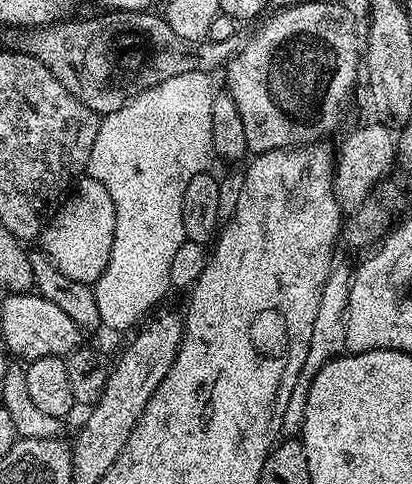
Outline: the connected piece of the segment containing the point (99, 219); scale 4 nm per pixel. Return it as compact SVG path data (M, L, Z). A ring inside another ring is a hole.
M91 178L81 179L75 188L45 223L44 231L38 237L38 244L44 255L52 260L53 266L62 270L62 274L66 274L66 278L74 278L74 282L95 285L112 257L116 229L114 198L110 198L110 190L106 190L102 182Z

